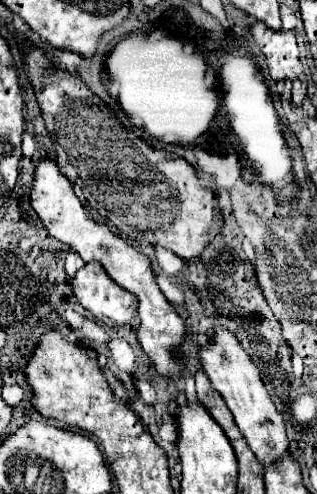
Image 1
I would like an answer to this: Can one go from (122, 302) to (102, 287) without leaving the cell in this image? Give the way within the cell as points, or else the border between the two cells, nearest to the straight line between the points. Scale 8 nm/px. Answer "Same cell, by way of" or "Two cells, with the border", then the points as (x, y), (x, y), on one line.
Same cell, by way of (102, 305)

